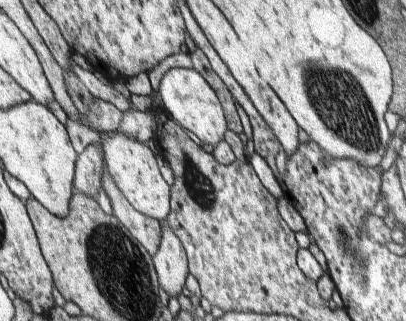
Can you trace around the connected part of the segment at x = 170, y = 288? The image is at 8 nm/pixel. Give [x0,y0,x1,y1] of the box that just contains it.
[154,221,190,296]

